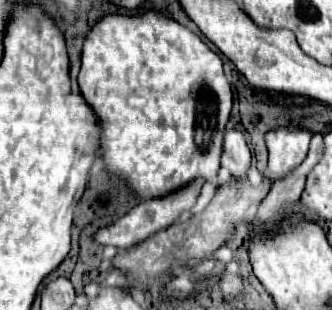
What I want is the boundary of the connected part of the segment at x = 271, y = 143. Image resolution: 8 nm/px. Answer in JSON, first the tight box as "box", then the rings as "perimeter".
{"box":[265,127,311,181],"perimeter":[[[277,127],[265,135],[265,143],[269,149],[269,165],[265,177],[271,181],[281,179],[291,169],[295,169],[307,155],[311,131],[303,127]]]}

